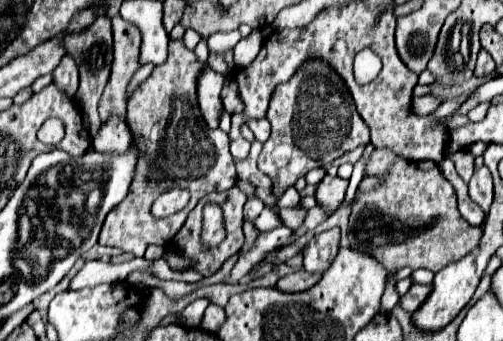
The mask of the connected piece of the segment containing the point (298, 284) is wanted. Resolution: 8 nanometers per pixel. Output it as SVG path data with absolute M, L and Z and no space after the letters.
M296 271L296 273L290 273L282 279L278 279L276 287L280 291L286 291L286 293L298 293L298 291L304 291L304 289L310 289L312 285L316 285L316 281L320 279L320 275L316 273L306 273L306 271Z

